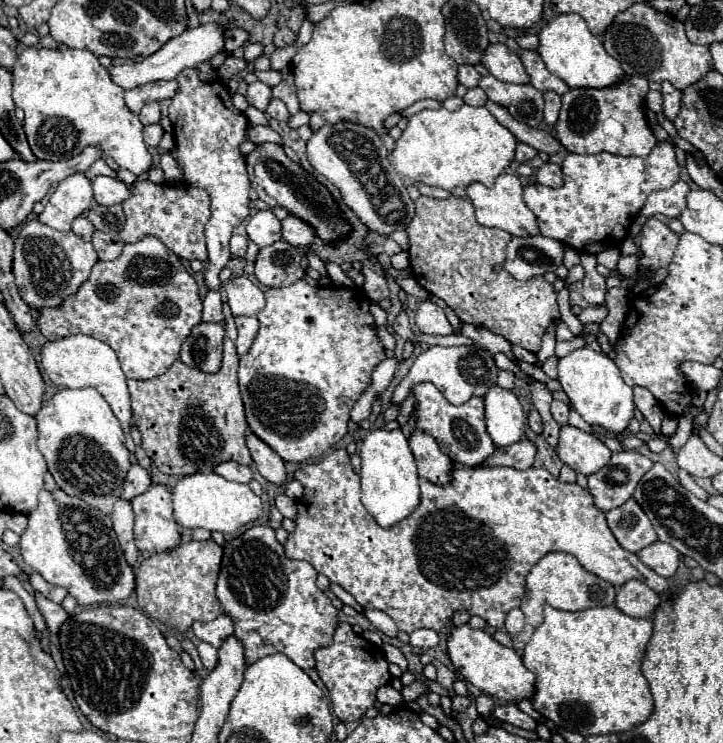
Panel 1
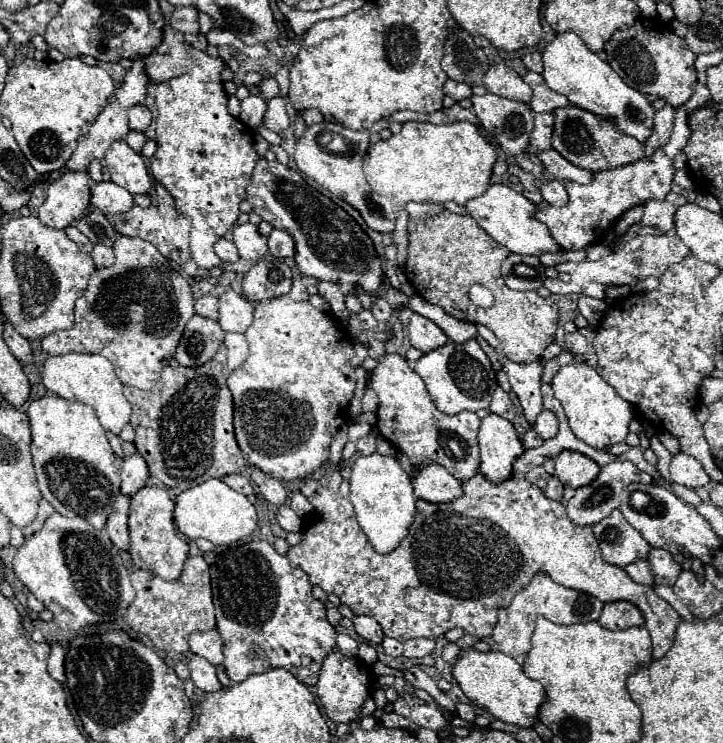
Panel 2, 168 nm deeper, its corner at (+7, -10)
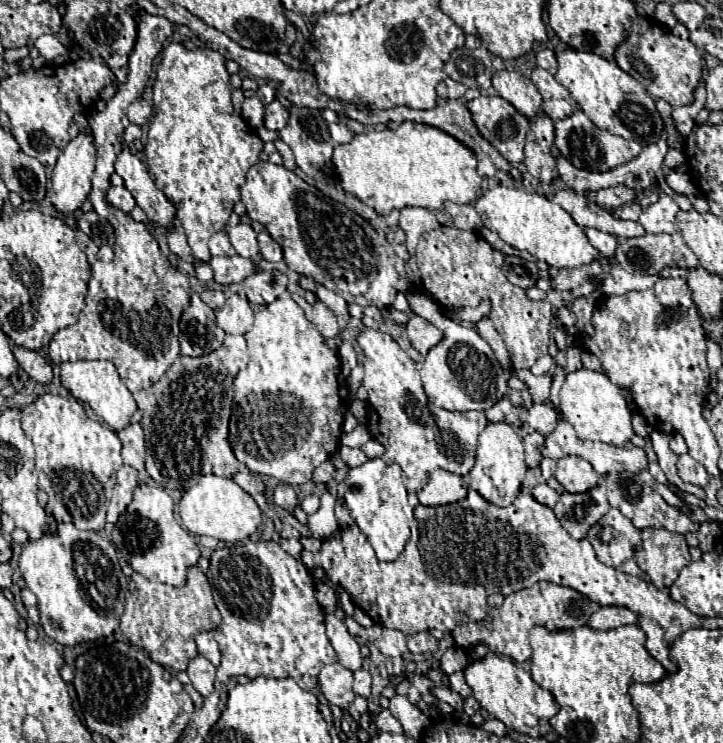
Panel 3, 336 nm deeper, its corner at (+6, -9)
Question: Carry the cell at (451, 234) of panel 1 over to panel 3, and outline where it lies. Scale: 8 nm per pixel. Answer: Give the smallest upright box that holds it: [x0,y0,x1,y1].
[417,227,553,369]

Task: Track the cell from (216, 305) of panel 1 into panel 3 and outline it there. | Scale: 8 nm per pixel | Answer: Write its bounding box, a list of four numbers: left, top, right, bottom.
[201,289,225,309]

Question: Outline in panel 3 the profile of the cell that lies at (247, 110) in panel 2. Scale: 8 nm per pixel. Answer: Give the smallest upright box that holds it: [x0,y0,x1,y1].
[241,95,265,129]

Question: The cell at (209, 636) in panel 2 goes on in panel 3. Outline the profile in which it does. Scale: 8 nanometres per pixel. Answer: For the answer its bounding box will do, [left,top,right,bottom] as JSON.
[195,631,221,667]

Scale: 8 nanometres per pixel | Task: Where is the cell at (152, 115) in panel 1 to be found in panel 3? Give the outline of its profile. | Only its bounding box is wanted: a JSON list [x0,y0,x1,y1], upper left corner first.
[127,97,153,125]

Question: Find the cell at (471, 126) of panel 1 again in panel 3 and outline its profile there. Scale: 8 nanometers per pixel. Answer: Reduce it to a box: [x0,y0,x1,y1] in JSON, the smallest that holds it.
[323,121,483,217]

